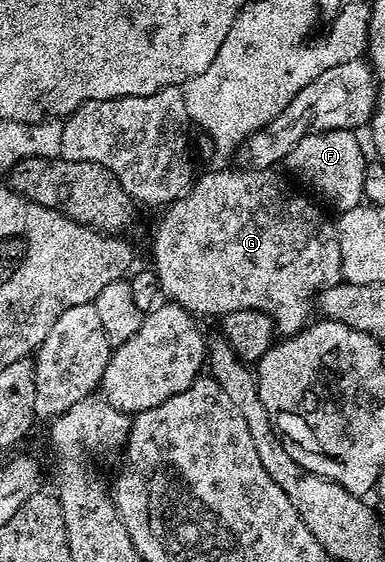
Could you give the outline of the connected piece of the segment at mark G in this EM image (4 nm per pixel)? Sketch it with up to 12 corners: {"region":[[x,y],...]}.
{"region":[[273,169],[209,171],[153,235],[195,317],[309,326],[337,224]]}

